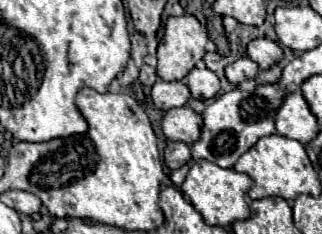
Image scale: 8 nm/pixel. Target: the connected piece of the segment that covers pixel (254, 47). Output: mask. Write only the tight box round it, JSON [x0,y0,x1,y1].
[248,37,282,69]

